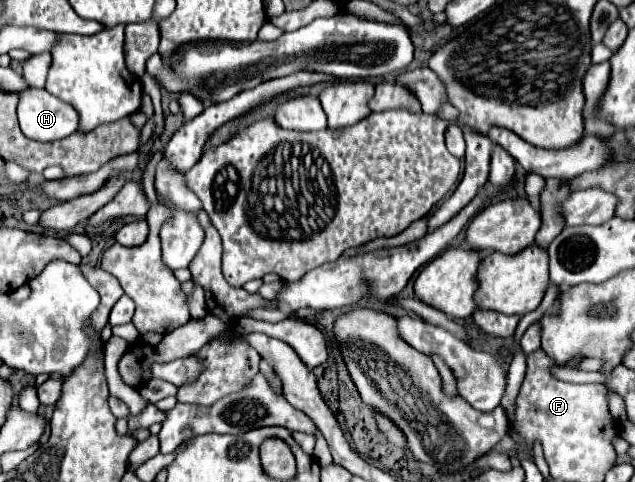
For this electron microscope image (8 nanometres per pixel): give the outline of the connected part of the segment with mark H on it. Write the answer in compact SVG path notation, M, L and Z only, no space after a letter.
M27 88L19 92L17 116L23 134L39 142L61 140L73 134L79 126L75 108L43 88Z

